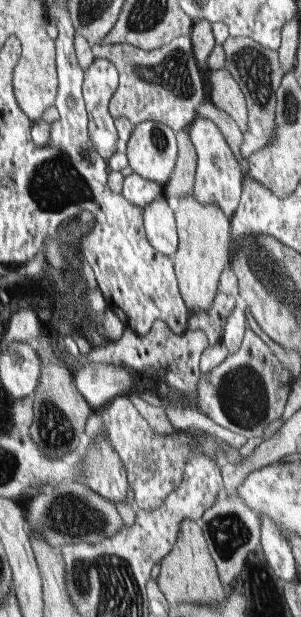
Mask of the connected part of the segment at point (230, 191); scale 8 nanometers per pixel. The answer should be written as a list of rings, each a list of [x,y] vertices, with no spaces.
[[[196,117],[189,128],[190,142],[192,142],[197,155],[193,196],[202,205],[210,205],[211,203],[217,205],[231,220],[241,200],[244,177],[241,165],[214,122],[203,117]]]

